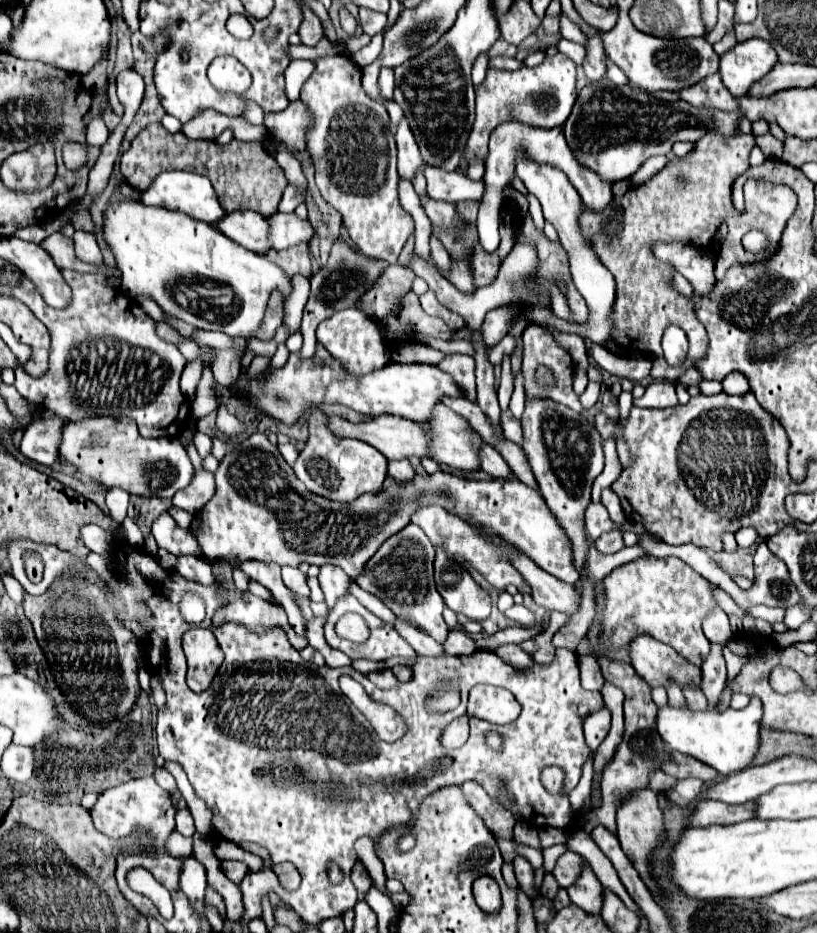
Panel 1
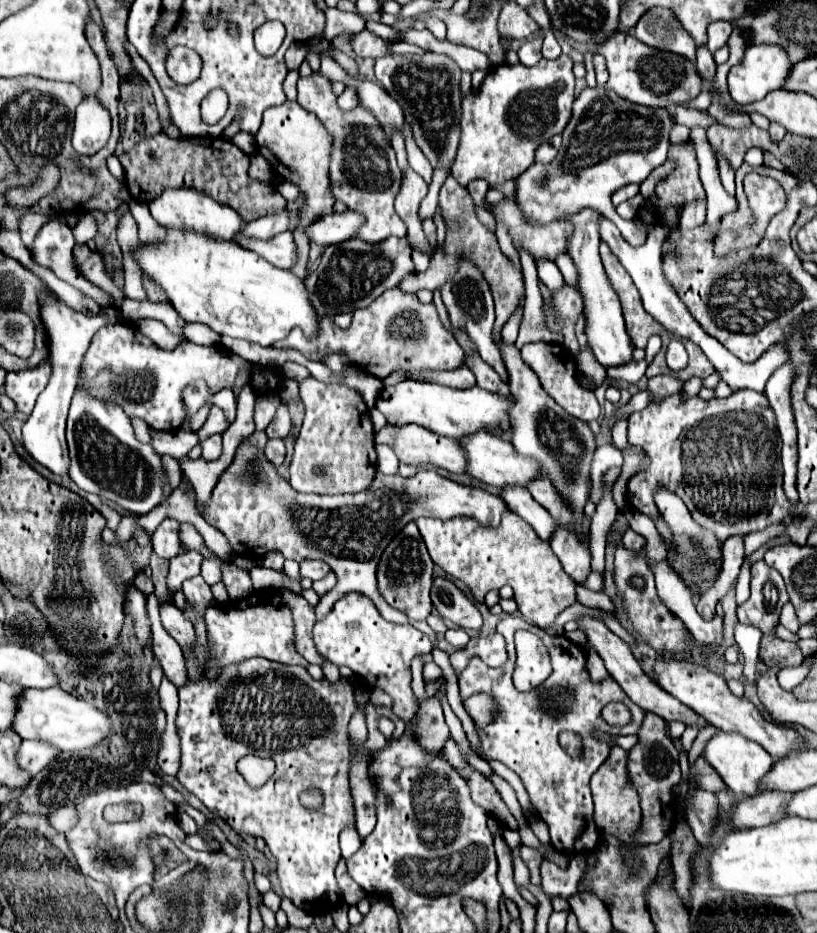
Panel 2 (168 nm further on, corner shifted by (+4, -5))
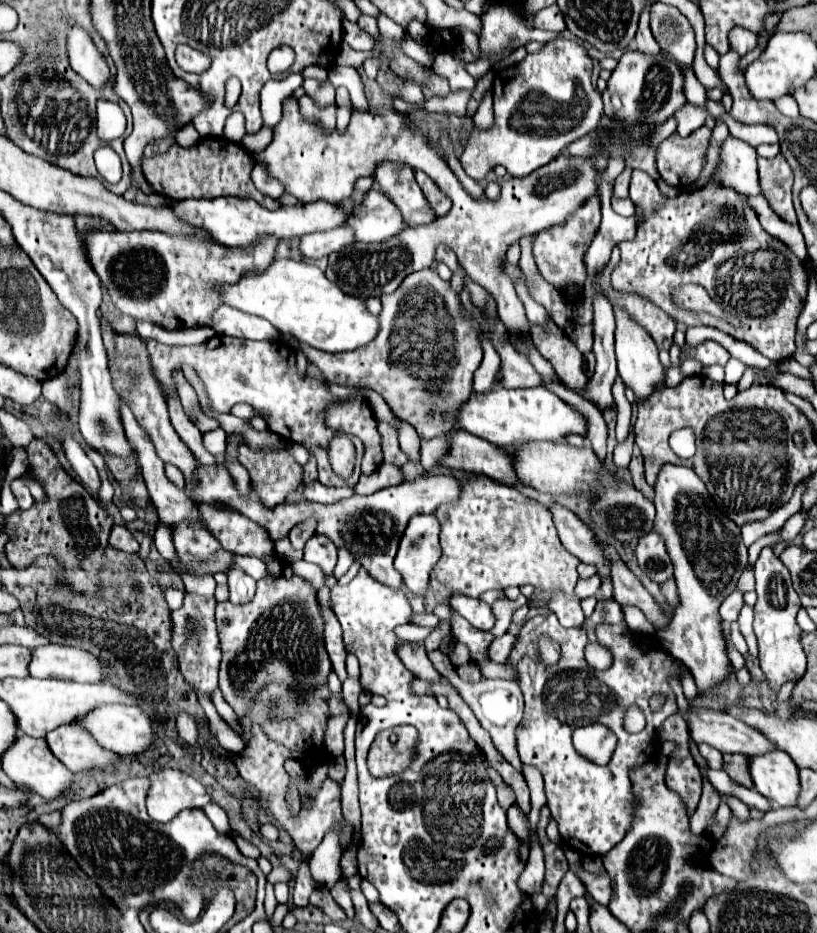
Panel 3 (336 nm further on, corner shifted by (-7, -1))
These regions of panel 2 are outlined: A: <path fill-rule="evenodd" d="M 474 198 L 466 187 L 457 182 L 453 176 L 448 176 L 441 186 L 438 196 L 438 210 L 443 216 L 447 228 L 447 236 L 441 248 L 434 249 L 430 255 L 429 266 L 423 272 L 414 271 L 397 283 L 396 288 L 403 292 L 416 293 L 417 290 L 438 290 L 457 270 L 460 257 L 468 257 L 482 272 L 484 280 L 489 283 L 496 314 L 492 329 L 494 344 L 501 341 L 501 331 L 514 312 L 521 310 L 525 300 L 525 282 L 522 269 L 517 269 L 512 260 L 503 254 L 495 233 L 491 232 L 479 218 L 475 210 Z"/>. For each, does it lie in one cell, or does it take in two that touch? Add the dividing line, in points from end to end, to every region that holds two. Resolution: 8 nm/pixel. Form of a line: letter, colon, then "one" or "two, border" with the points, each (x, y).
A: one

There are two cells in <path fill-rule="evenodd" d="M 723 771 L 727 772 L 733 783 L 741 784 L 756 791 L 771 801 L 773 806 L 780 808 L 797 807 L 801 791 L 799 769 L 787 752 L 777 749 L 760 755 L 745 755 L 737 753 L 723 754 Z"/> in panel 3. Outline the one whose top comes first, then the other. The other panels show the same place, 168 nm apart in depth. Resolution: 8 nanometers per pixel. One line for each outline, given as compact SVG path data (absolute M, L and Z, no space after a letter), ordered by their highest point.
M777 749L749 755L754 789L780 808L797 807L801 791L799 769L787 752Z
M723 754L723 771L727 772L733 783L741 784L748 789L754 788L752 775L749 775L749 755Z

